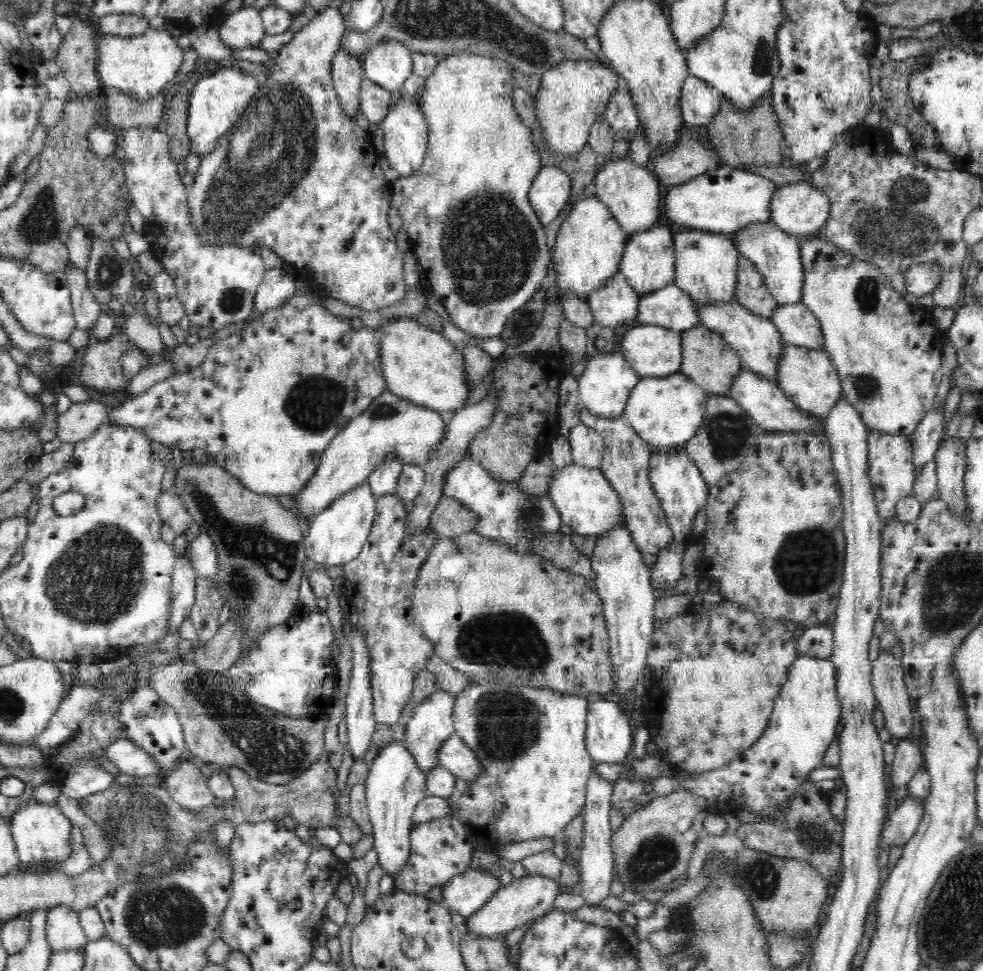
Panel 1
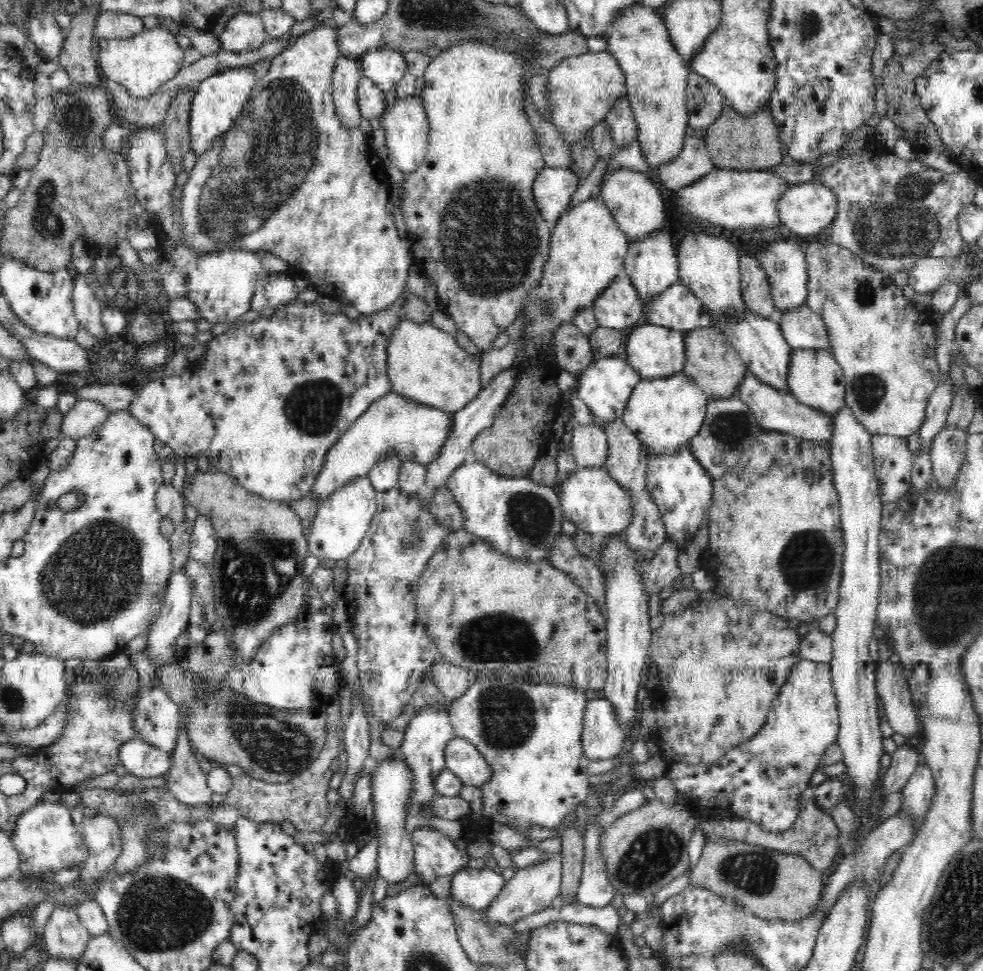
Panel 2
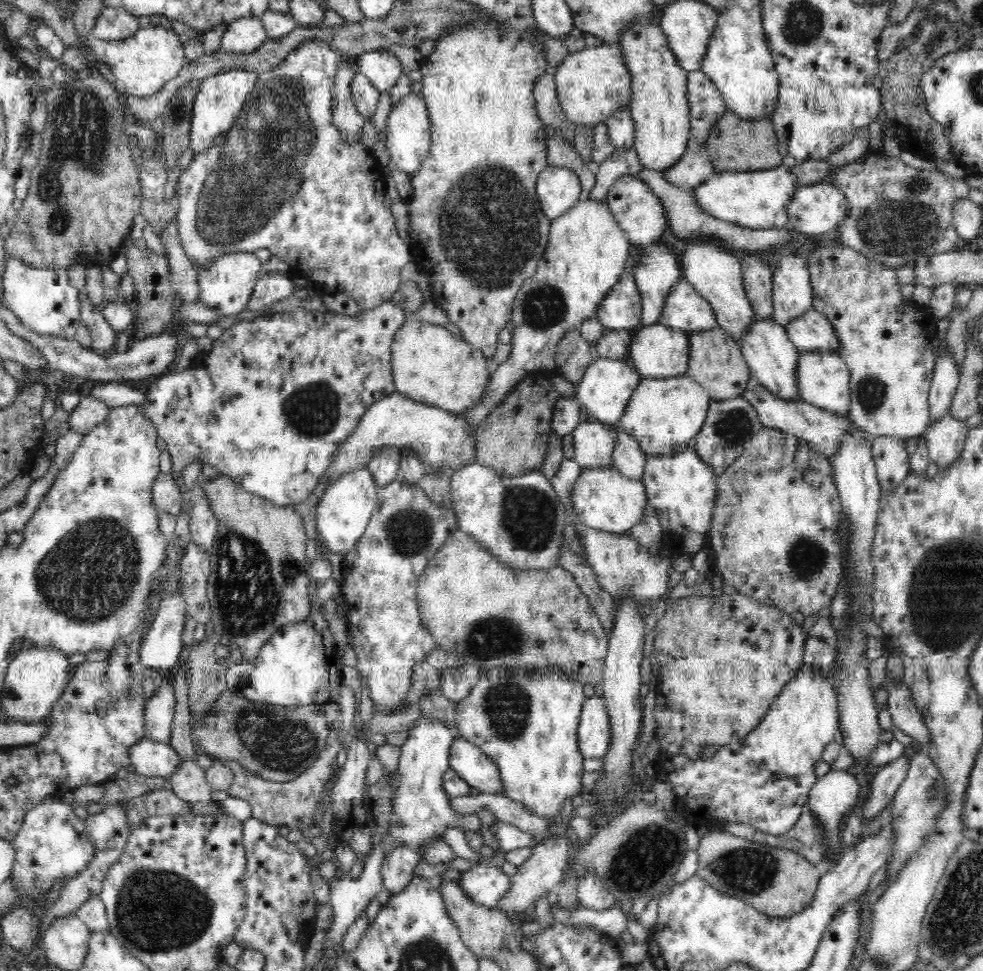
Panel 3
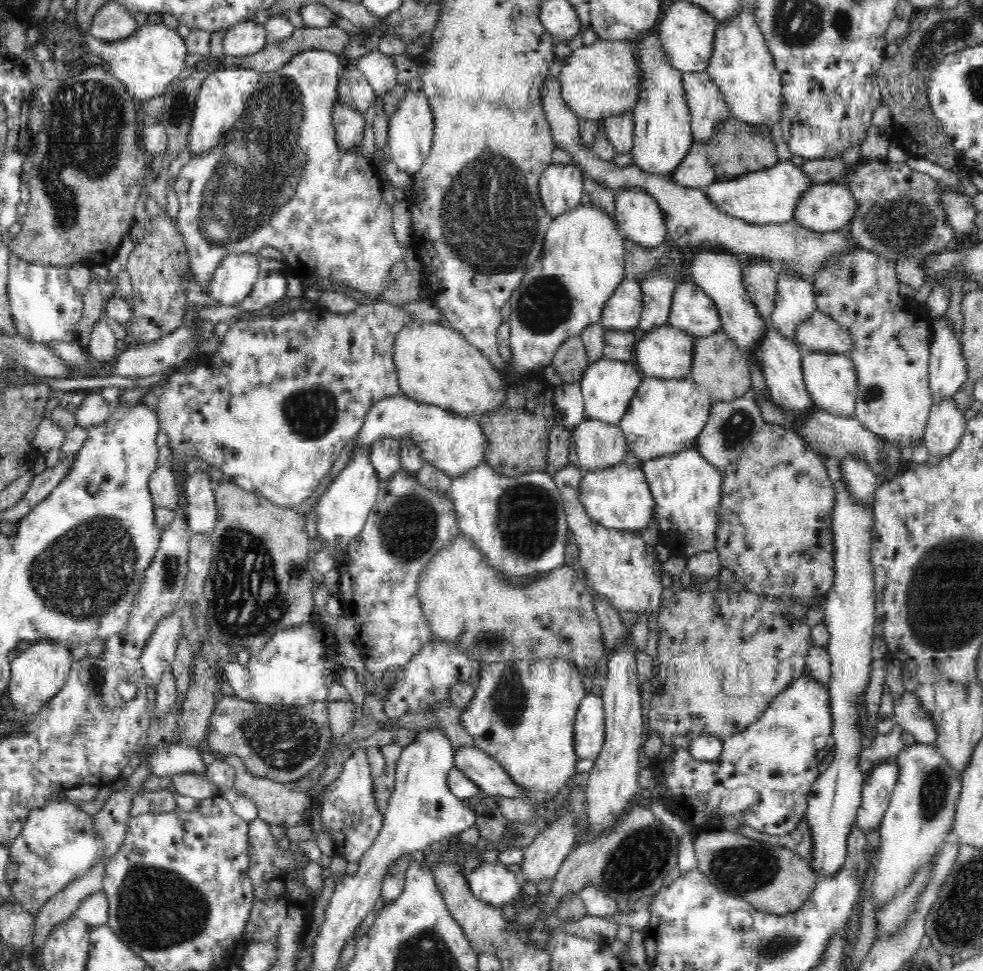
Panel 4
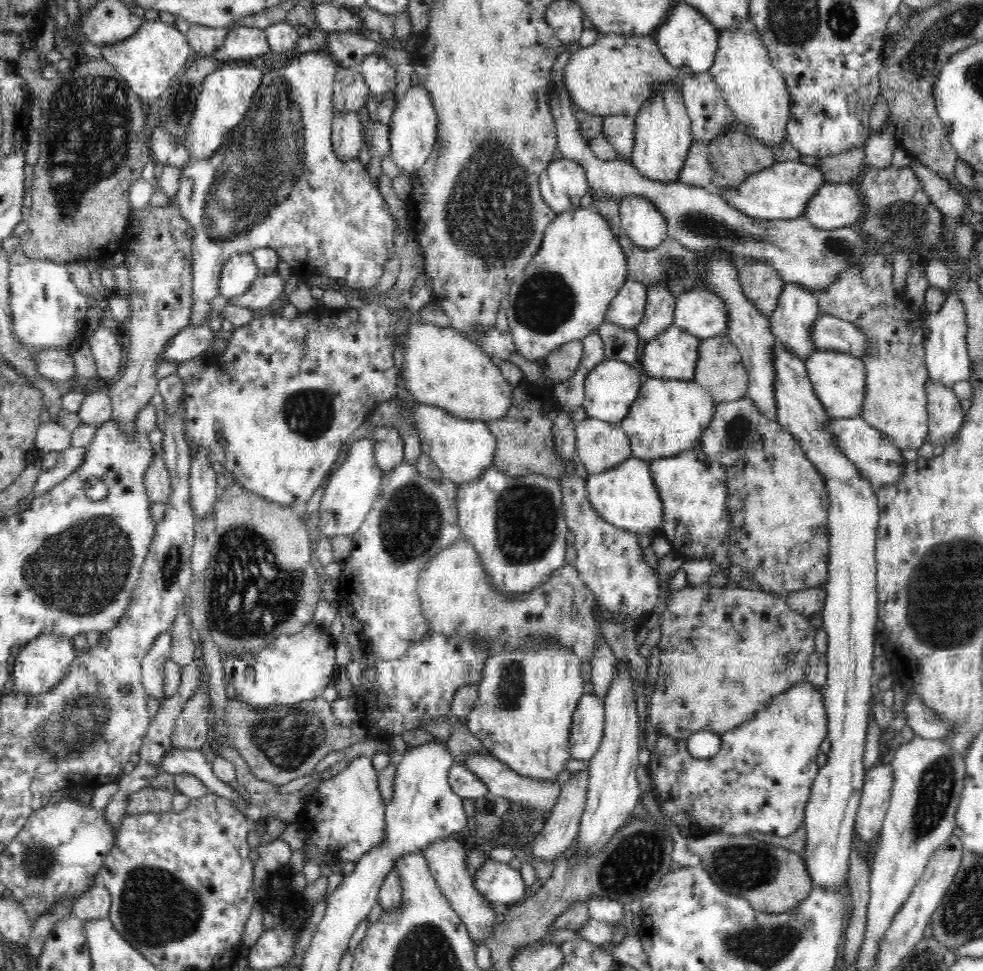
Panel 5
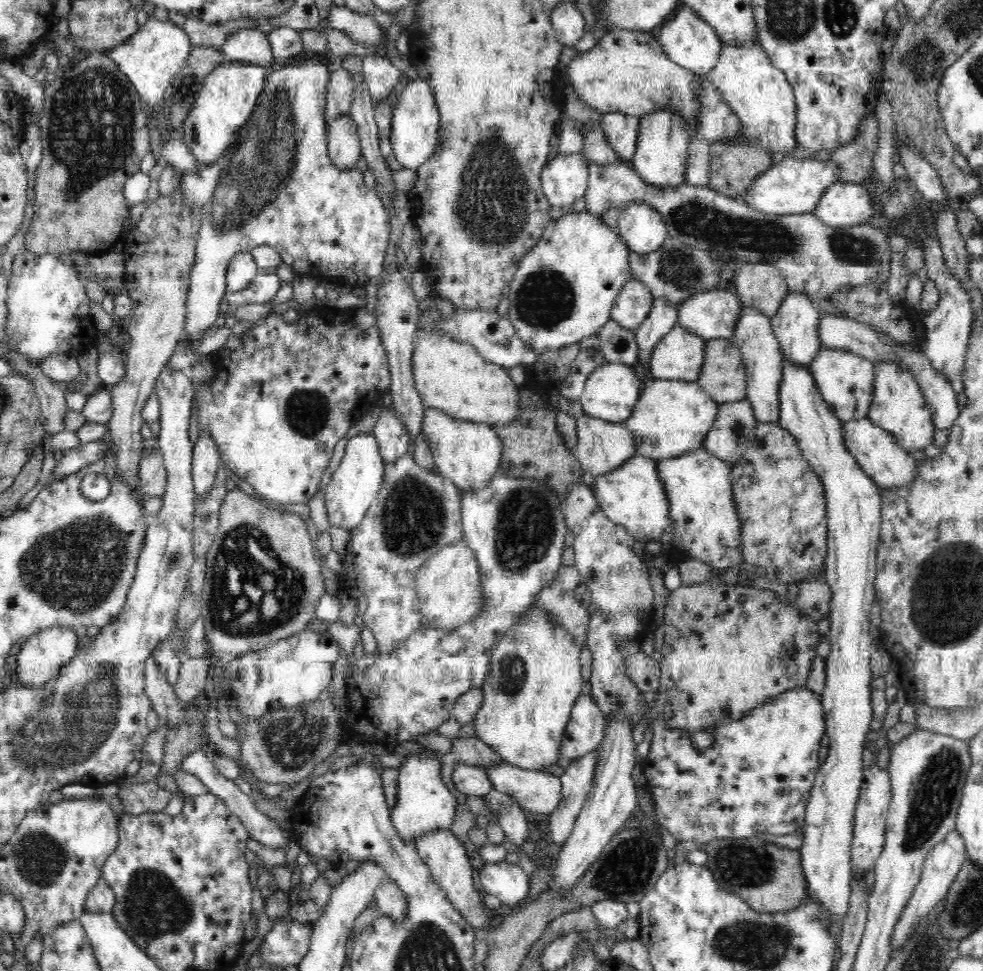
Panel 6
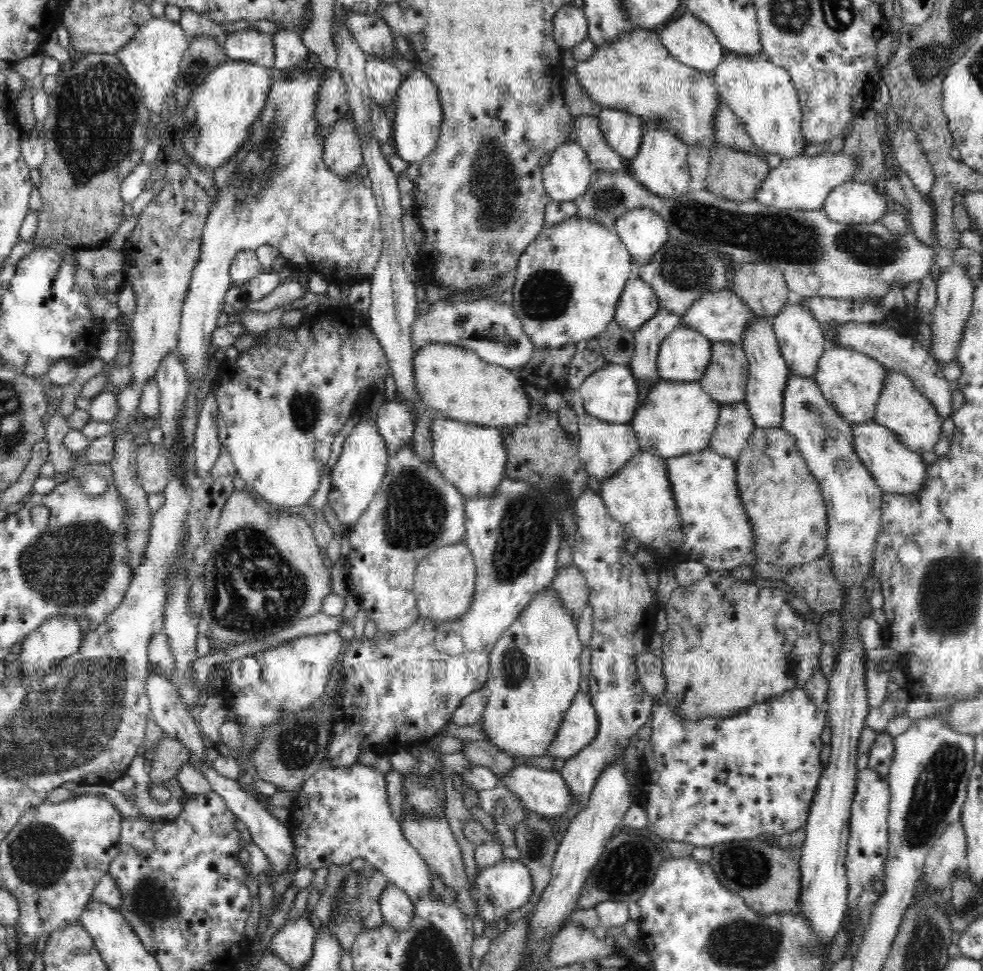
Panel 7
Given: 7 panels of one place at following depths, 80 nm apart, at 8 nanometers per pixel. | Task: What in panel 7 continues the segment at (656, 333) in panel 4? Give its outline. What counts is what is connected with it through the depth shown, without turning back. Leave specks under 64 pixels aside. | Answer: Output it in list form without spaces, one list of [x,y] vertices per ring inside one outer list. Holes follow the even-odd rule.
[[[678,325],[661,342],[656,367],[664,381],[700,381],[710,364],[713,341],[697,330]]]

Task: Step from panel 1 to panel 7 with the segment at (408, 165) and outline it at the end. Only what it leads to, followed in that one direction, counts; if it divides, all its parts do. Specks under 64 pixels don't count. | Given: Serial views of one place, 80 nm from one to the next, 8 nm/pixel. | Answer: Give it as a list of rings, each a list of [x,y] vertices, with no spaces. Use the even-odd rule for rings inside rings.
[[[416,67],[408,72],[401,82],[395,105],[393,120],[395,154],[402,160],[410,162],[410,165],[427,160],[436,148],[443,121],[438,87]]]

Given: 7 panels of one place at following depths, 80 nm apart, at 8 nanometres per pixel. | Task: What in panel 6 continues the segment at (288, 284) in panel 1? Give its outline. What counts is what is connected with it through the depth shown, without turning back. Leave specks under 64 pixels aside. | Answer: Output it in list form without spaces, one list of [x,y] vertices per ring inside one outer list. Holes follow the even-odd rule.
[[[259,271],[250,284],[238,292],[227,292],[226,300],[231,308],[246,304],[264,304],[274,300],[278,288],[287,277],[284,271],[266,272]]]

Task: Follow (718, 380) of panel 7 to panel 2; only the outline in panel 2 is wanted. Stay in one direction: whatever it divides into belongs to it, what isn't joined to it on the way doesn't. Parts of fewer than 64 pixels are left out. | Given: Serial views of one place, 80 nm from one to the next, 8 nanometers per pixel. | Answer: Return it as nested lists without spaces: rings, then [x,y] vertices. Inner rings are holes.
[[[702,327],[683,333],[686,363],[683,374],[688,376],[711,399],[730,398],[737,394],[748,370],[726,335],[718,327]]]

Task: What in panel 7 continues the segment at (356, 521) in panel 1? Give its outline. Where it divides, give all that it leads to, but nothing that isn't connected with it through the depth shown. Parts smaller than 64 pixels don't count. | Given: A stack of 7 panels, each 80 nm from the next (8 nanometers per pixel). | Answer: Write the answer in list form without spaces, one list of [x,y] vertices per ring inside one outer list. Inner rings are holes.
[[[364,409],[362,411],[360,422],[356,424],[352,433],[342,448],[341,455],[331,471],[331,488],[328,495],[328,507],[332,509],[332,512],[336,515],[336,518],[347,528],[350,528],[354,523],[363,516],[363,513],[368,509],[368,506],[373,500],[373,496],[380,490],[380,485],[384,480],[387,473],[389,456],[386,449],[386,443],[380,436],[380,432],[375,423],[371,419],[367,419],[364,413],[368,411]]]

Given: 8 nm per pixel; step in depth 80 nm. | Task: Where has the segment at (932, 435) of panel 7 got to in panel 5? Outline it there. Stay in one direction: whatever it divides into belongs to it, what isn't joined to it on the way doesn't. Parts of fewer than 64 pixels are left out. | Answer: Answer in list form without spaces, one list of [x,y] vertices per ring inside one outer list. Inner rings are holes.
[[[894,254],[864,255],[855,266],[840,271],[826,288],[815,292],[822,315],[834,315],[855,324],[867,338],[861,360],[866,370],[866,394],[861,417],[884,433],[900,450],[918,449],[928,440],[928,394],[925,339],[926,310],[912,308],[912,301],[894,287]]]

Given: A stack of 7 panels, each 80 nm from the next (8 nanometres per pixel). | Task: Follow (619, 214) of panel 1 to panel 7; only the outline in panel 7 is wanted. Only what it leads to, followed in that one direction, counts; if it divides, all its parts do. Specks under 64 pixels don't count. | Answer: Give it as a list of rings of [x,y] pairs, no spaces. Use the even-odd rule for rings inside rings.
[[[635,208],[623,214],[616,220],[614,227],[626,250],[630,253],[630,260],[636,264],[646,264],[652,260],[655,252],[658,252],[668,240],[668,227],[664,219],[652,209]]]

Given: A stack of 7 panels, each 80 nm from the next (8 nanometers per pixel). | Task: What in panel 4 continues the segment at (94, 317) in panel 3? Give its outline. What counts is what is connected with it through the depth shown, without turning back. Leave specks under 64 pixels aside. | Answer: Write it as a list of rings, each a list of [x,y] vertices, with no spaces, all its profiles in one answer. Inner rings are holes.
[[[106,316],[100,317],[91,330],[88,350],[90,355],[102,366],[114,364],[113,360],[121,350],[120,340],[106,323]]]

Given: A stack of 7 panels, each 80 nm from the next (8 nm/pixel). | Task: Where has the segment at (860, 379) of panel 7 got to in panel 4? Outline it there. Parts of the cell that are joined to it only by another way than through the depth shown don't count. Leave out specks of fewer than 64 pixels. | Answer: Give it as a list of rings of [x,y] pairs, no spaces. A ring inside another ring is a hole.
[[[804,351],[802,370],[804,383],[812,403],[821,411],[834,416],[850,416],[856,410],[856,390],[858,390],[858,375],[847,353],[827,353]]]

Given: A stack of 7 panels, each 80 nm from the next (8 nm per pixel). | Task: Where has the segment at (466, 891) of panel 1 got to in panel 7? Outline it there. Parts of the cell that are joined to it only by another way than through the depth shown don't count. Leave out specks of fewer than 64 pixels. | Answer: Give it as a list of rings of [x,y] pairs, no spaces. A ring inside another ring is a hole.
[[[504,858],[496,865],[488,866],[477,874],[476,883],[472,890],[477,904],[477,915],[483,922],[498,922],[506,918],[512,912],[531,900],[534,894],[532,876],[530,870],[520,860],[509,860]],[[488,897],[493,897],[494,902],[488,901]]]

